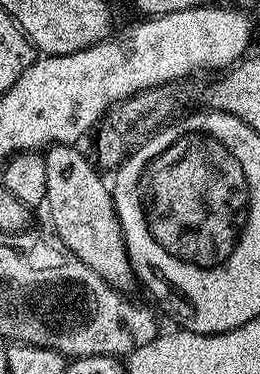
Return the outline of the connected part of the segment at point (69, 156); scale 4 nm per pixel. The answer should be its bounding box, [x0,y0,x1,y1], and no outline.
[44,144,136,292]

